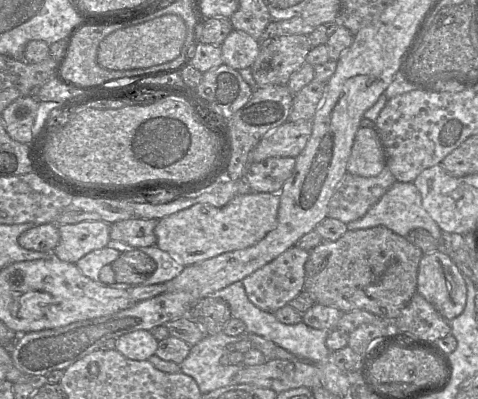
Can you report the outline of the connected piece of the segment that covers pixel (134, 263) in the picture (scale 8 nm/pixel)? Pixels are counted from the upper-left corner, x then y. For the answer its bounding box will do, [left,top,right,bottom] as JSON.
[99,250,156,286]

